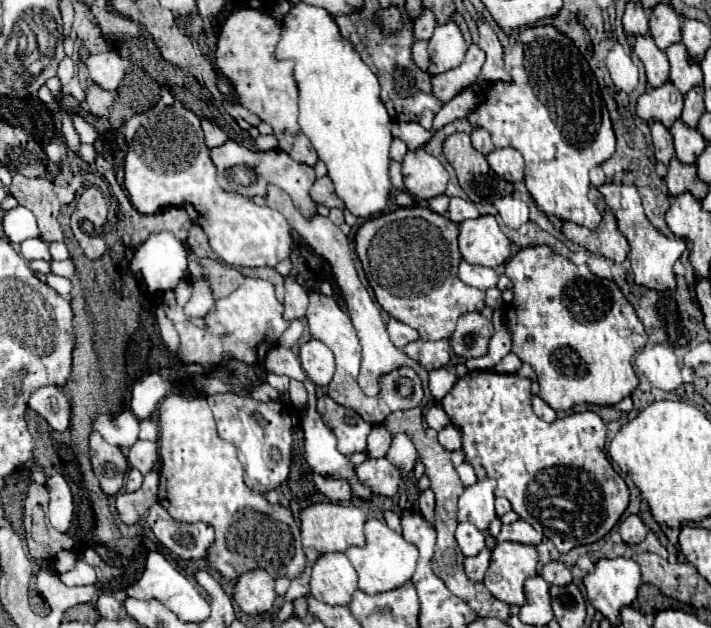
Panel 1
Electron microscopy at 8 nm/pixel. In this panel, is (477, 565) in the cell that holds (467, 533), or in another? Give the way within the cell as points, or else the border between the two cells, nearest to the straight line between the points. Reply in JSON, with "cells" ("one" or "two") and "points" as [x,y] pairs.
{"cells":"two","points":[[464,557],[477,556],[477,554],[479,554],[479,552],[481,552],[481,550],[483,550],[483,548],[486,548],[488,545]]}

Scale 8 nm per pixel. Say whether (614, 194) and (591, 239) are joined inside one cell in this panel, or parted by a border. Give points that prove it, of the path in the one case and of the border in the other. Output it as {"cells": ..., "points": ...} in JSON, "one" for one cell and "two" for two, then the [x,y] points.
{"cells":"two","points":[[598,189],[603,195],[607,206],[611,209],[613,216],[615,216],[619,232],[627,238],[630,248],[627,259]]}

